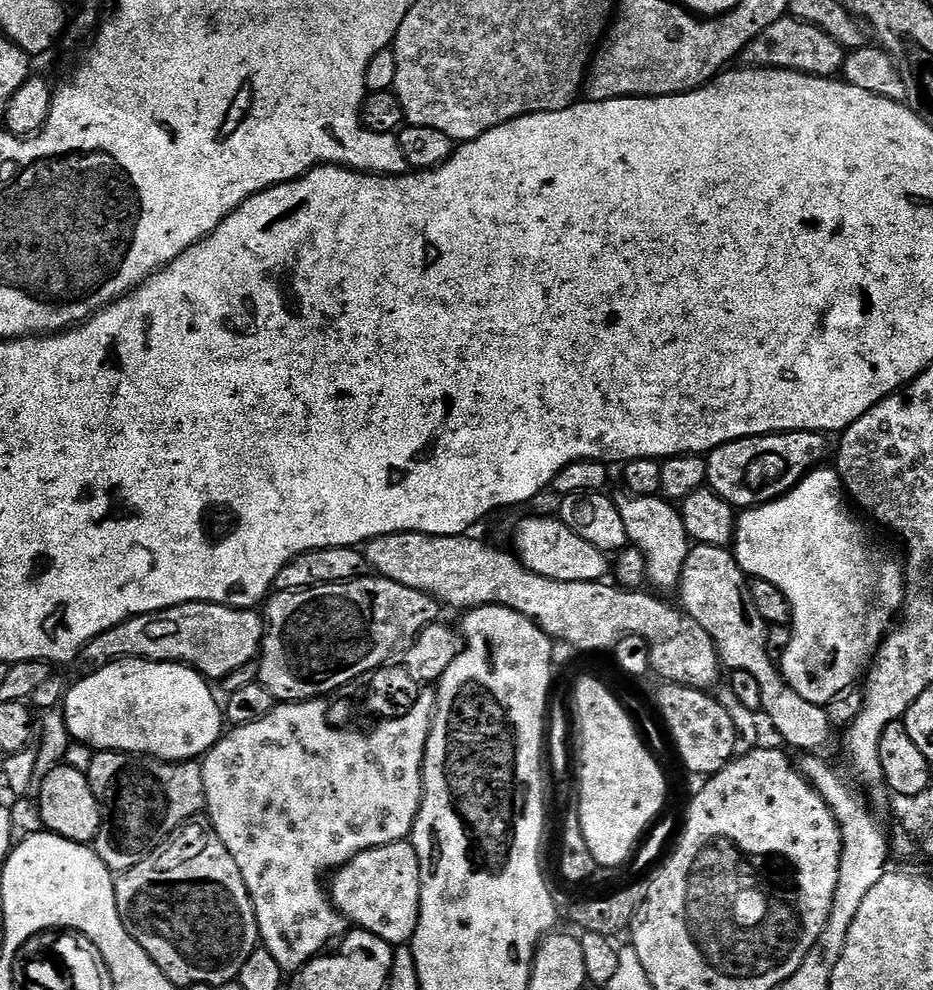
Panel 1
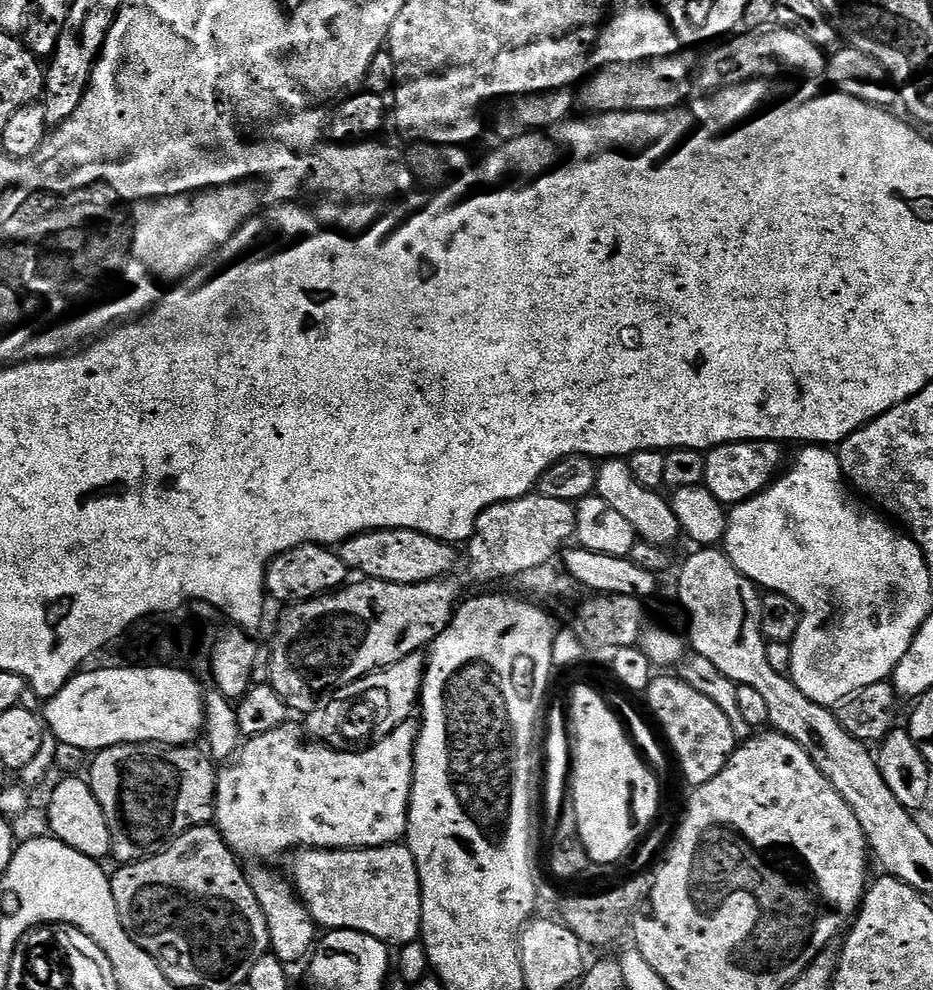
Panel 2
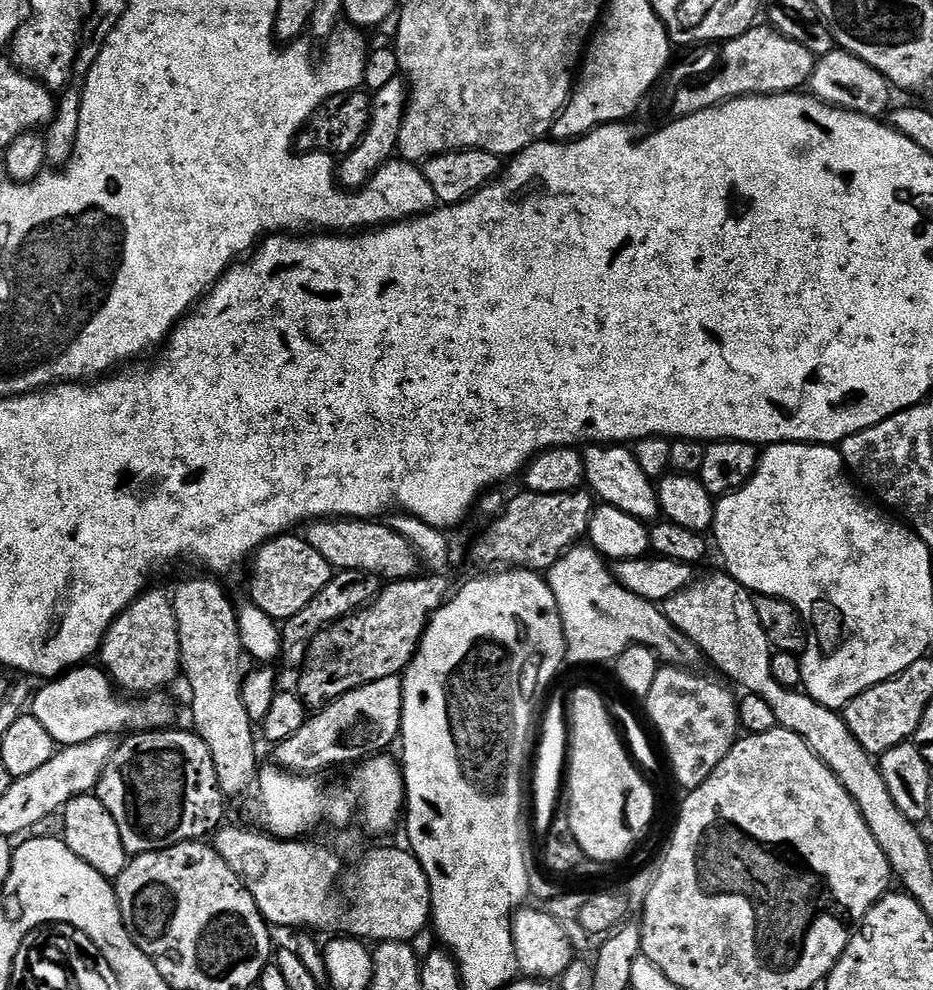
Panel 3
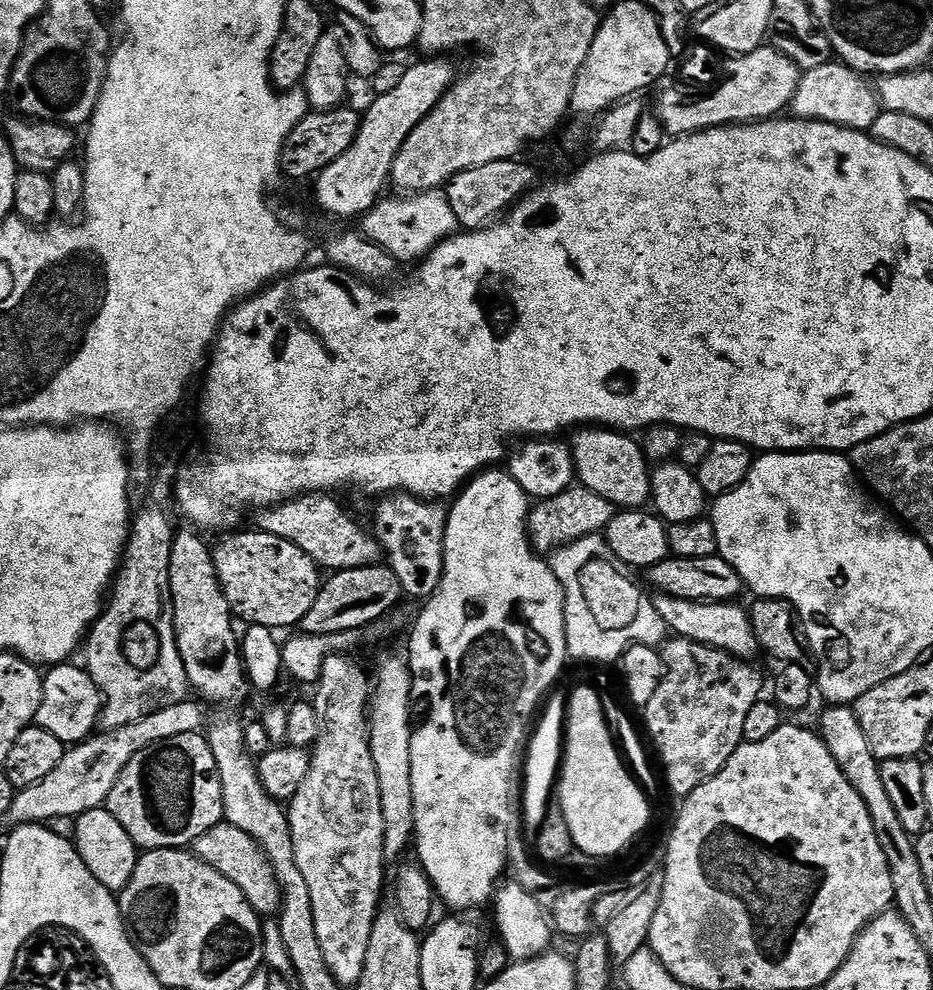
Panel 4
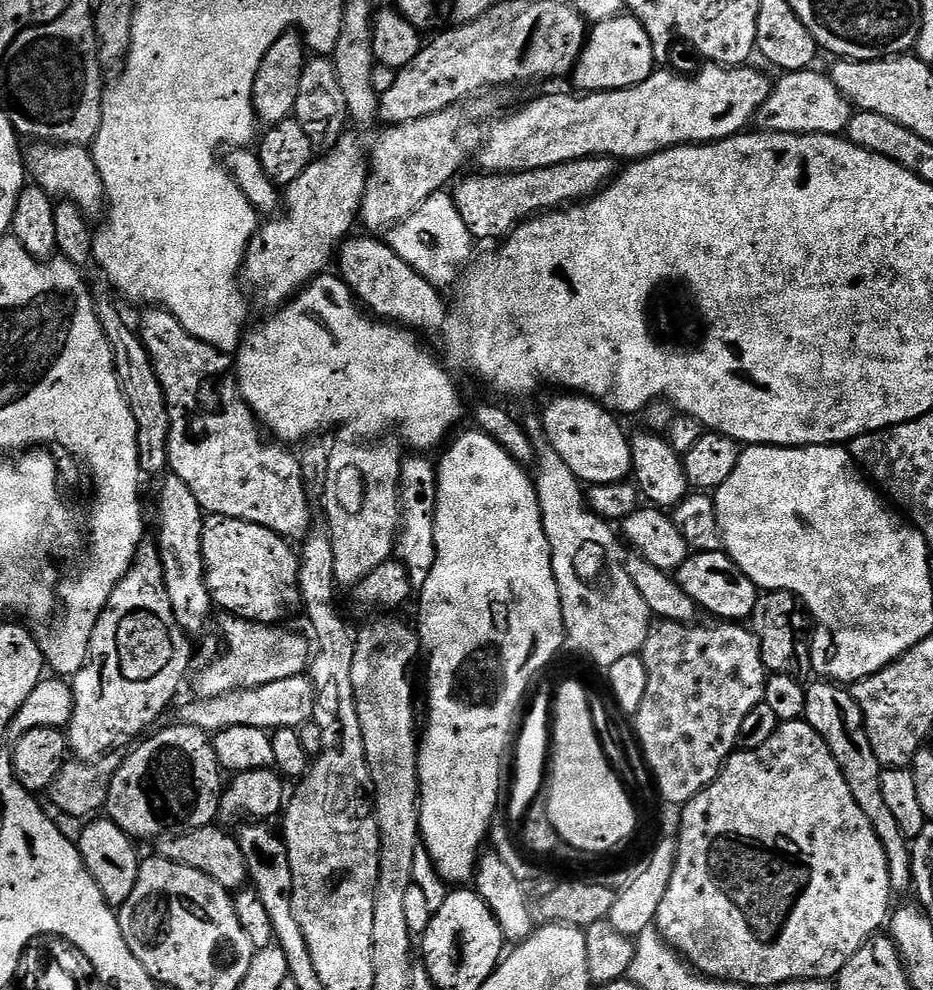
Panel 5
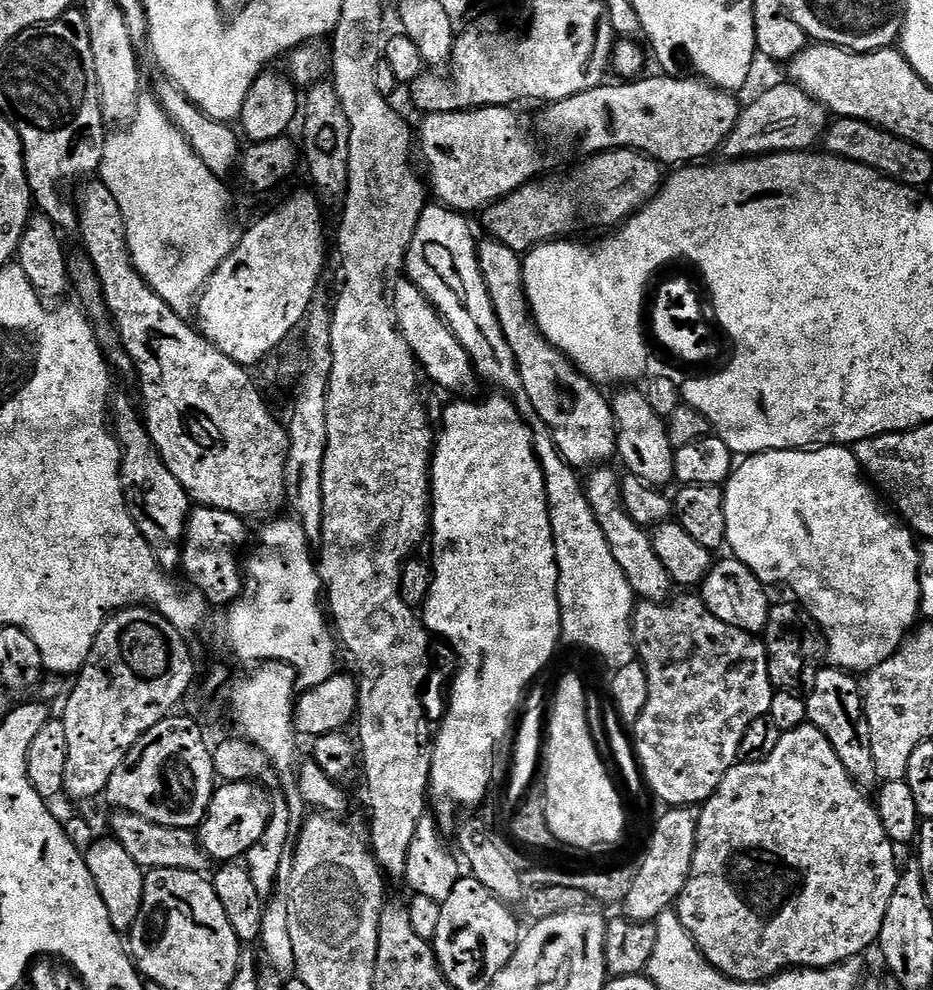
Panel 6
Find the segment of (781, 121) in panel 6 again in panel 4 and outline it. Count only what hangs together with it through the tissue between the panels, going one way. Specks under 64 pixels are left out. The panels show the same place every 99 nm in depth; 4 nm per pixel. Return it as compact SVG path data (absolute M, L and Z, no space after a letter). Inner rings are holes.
M829 62L807 69L801 75L798 90L792 99L791 115L802 120L821 120L843 128L857 128L859 132L868 132L874 126L874 118L878 118L882 111L882 105L873 85L864 80L867 79L861 73L843 62Z

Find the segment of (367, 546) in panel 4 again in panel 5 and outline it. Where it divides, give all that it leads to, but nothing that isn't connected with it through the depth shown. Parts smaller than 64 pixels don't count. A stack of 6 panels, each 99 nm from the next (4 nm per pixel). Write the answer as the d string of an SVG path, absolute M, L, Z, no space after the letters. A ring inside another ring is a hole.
M152 306L145 312L148 313L141 318L140 324L138 323L138 335L150 354L152 365L158 374L158 382L164 391L164 398L166 400L166 406L168 407L168 418L170 420L170 434L168 435L168 468L170 469L171 475L182 478L182 482L186 482L186 486L190 486L190 494L194 494L194 498L198 498L198 502L205 513L213 516L234 518L235 520L250 522L258 526L266 526L270 530L274 530L274 534L284 537L284 539L289 542L303 541L305 537L309 535L313 525L311 526L312 504L308 501L310 489L308 485L304 483L304 475L300 469L300 457L291 447L269 438L260 421L257 420L256 415L248 409L247 402L240 397L240 386L236 382L233 357L227 352L220 352L214 346L210 346L201 340L195 340L182 326L182 322L178 322L178 318L174 318L174 314L170 314L164 308Z

